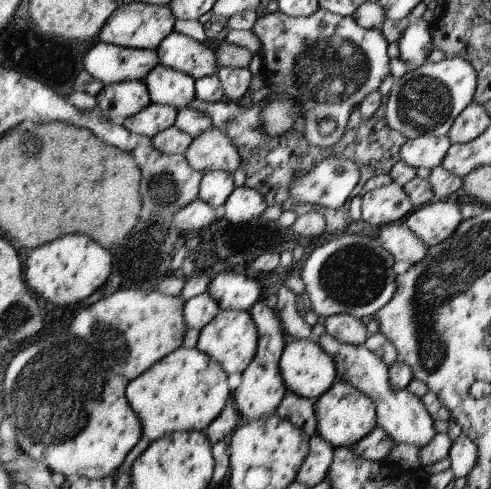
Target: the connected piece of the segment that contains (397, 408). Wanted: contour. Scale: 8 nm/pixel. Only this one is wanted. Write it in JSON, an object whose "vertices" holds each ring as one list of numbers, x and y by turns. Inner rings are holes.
{"vertices":[[322,334,318,340,319,346,332,358,336,366,335,381,343,381,354,386,359,392,372,399,376,407,378,427,382,428,396,445,414,444,422,448,428,444,437,432,434,430,434,421,426,411,421,398,409,390,396,390,390,387,389,366,380,356,376,356,364,346,338,342,330,334]]}

